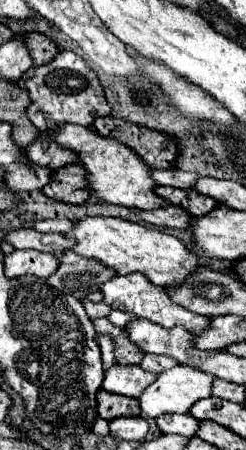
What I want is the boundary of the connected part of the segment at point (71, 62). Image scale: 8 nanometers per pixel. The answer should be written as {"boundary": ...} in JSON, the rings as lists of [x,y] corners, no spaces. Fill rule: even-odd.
{"boundary":[[[59,52],[57,58],[53,58],[49,64],[29,68],[17,80],[17,84],[29,92],[31,106],[27,108],[27,118],[41,130],[49,130],[61,122],[91,126],[95,118],[111,114],[97,74],[73,52]]]}

